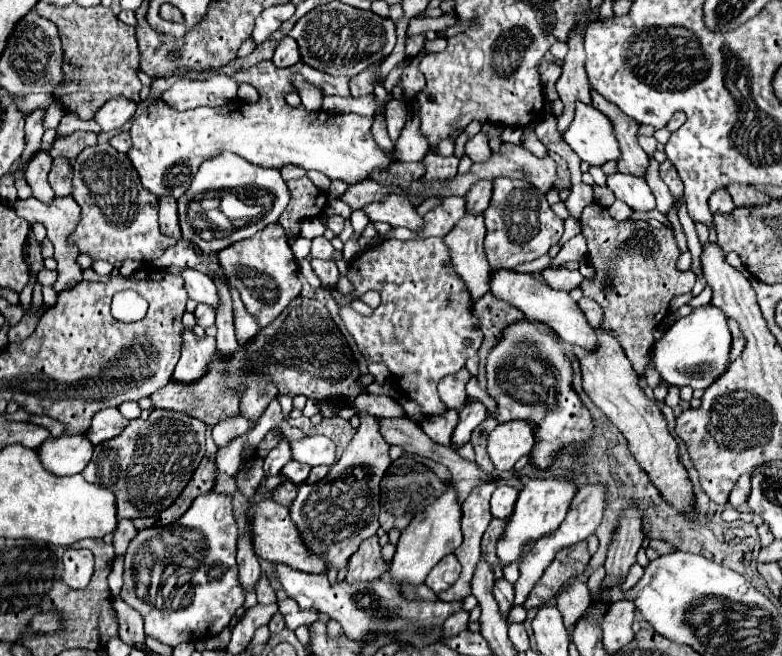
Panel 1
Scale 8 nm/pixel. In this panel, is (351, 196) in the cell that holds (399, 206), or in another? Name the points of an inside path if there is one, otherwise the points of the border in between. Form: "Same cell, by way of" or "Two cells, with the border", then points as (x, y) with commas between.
Two cells, with the border (361, 210), (366, 204), (369, 204), (370, 202), (381, 201), (381, 199), (385, 195), (388, 195), (389, 193), (402, 192)

